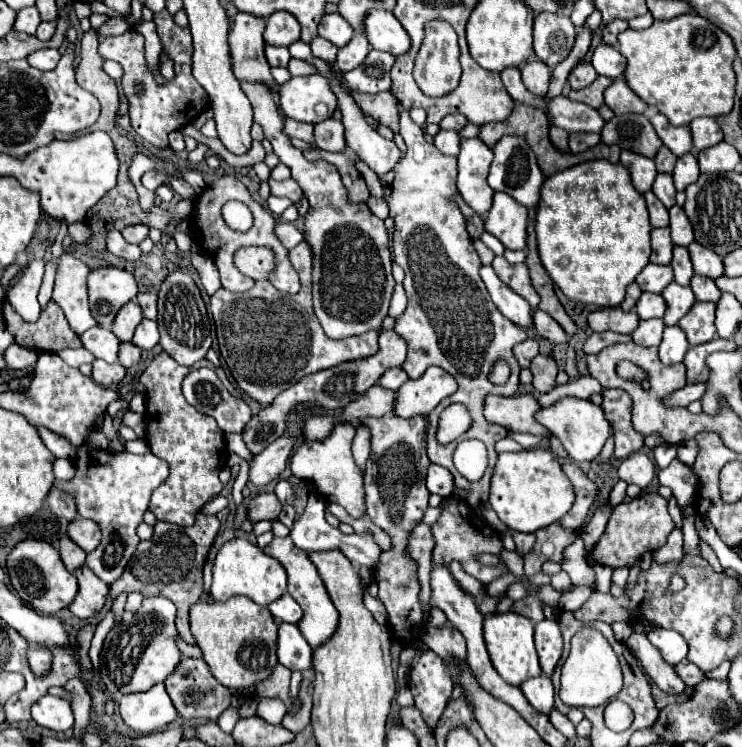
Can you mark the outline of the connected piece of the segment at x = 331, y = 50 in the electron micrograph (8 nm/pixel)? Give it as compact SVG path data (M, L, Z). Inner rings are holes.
M314 37L312 41L310 41L310 49L312 49L312 53L316 55L316 57L320 57L320 59L324 59L324 61L330 61L330 63L334 63L334 59L336 59L336 47L332 47L332 43L328 43L328 41L324 41L322 37Z

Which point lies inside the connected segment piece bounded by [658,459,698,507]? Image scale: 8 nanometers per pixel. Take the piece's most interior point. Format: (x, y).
(677, 476)

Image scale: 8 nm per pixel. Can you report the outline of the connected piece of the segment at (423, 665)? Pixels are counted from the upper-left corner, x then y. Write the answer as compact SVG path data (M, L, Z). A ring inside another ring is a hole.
M432 651L422 653L418 663L410 671L408 685L414 693L416 707L422 711L428 729L434 731L436 721L440 719L452 695L452 681L444 669L444 661Z

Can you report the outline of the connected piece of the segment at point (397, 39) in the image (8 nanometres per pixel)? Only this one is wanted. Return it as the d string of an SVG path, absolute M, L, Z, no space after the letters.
M374 9L372 13L368 13L364 21L364 29L374 49L388 51L394 57L406 53L412 45L410 35L406 33L406 29L400 25L400 21L390 11Z

